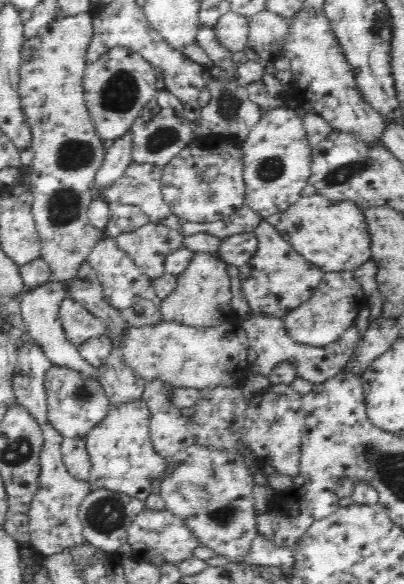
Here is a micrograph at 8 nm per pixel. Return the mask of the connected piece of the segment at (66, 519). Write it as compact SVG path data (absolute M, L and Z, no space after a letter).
M48 421L41 427L44 444L41 452L41 474L39 487L30 503L29 542L46 558L58 554L64 549L72 548L84 541L83 524L79 519L79 508L83 500L93 490L89 481L74 478L63 462L61 444L62 436Z

